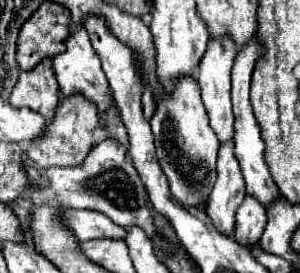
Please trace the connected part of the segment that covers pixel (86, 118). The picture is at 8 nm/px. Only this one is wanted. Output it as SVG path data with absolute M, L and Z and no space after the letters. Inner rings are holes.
M76 94L72 98L62 98L60 106L56 108L54 120L48 124L48 132L44 138L36 140L34 146L28 150L28 158L38 164L40 168L50 166L76 166L84 162L84 156L92 150L94 130L98 126L98 110L90 100Z

